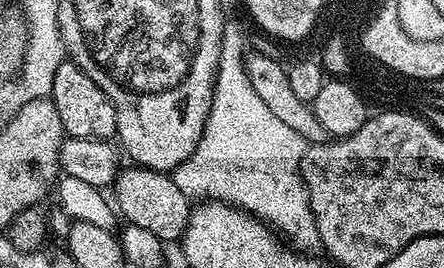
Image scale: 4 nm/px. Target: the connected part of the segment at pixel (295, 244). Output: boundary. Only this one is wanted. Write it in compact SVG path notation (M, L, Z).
M230 22L223 23L218 77L214 79L214 97L210 103L210 113L196 150L172 173L176 186L180 186L187 198L193 198L195 201L202 202L207 198L221 200L233 208L240 208L251 216L257 216L295 250L314 250L319 247L318 231L308 202L308 190L302 181L302 156L307 147L306 139L296 134L296 130L284 126L284 122L280 122L280 118L274 117L272 110L268 110L268 106L260 102L256 90L252 90L248 82L242 32Z

